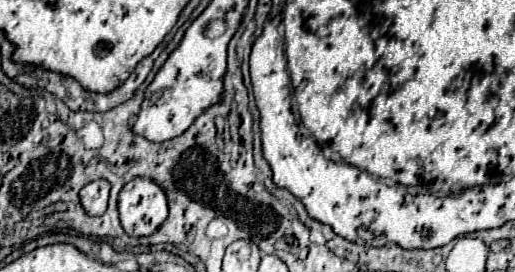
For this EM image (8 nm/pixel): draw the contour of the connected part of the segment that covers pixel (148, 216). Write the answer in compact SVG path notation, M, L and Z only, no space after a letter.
M151 179L129 181L119 195L119 217L127 235L145 237L167 219L167 197Z

